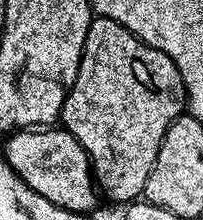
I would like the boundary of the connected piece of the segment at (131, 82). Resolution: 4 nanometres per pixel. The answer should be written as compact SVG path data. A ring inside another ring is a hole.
M95 16L91 20L76 79L64 99L60 125L74 136L80 147L84 147L103 198L133 203L145 194L148 175L152 175L160 143L168 127L187 109L186 84L184 79L180 79L180 71L176 71L176 63L172 63L164 51L156 51L156 47L144 43L112 19Z

